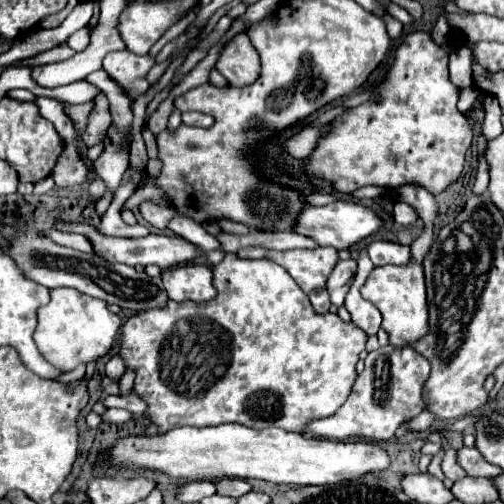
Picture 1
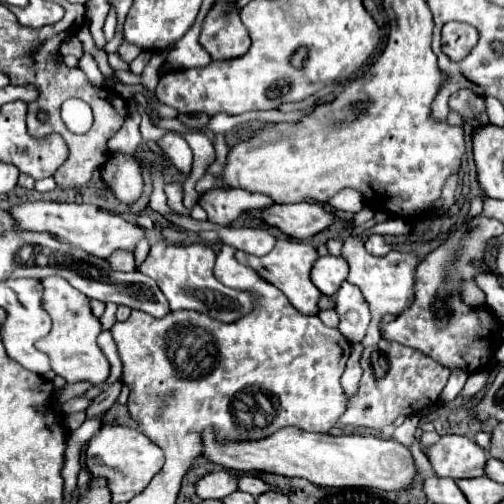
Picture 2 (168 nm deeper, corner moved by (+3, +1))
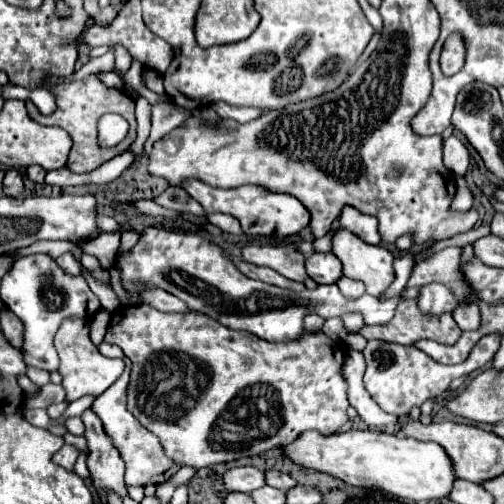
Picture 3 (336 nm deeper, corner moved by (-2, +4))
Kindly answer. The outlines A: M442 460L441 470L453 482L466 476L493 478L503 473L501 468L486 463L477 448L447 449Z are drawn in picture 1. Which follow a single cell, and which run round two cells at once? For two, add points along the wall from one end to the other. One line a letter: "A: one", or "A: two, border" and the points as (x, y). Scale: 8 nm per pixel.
A: two, border (457, 450), (455, 462), (466, 475)

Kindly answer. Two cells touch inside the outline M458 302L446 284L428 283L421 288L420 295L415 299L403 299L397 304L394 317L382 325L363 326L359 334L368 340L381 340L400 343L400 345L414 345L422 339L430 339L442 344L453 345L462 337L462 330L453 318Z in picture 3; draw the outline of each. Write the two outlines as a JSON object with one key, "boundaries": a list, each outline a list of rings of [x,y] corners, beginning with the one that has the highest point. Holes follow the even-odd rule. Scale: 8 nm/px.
{"boundaries":[[[[437,282],[422,286],[416,302],[424,314],[452,312],[458,306],[458,302],[448,286]]],[[[403,299],[397,304],[394,317],[391,321],[382,325],[363,326],[359,334],[368,340],[381,340],[400,343],[400,345],[414,345],[422,339],[430,339],[442,344],[453,345],[462,337],[462,330],[453,318],[452,312],[442,314],[424,314],[420,311],[419,304],[415,299]]]]}

